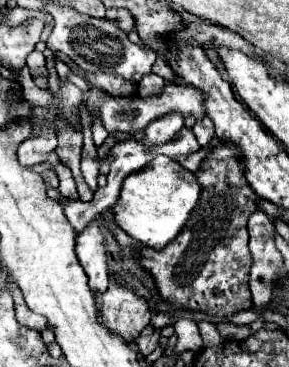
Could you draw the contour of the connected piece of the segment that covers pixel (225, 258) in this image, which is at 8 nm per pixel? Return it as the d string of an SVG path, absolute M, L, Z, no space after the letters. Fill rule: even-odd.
M219 141L203 159L197 181L201 181L201 201L185 225L185 233L177 241L169 241L165 249L137 249L139 265L153 277L159 295L177 309L203 311L215 317L229 317L251 309L249 269L253 265L247 247L247 219L257 211L259 197L245 181L241 169L241 153L235 145Z

